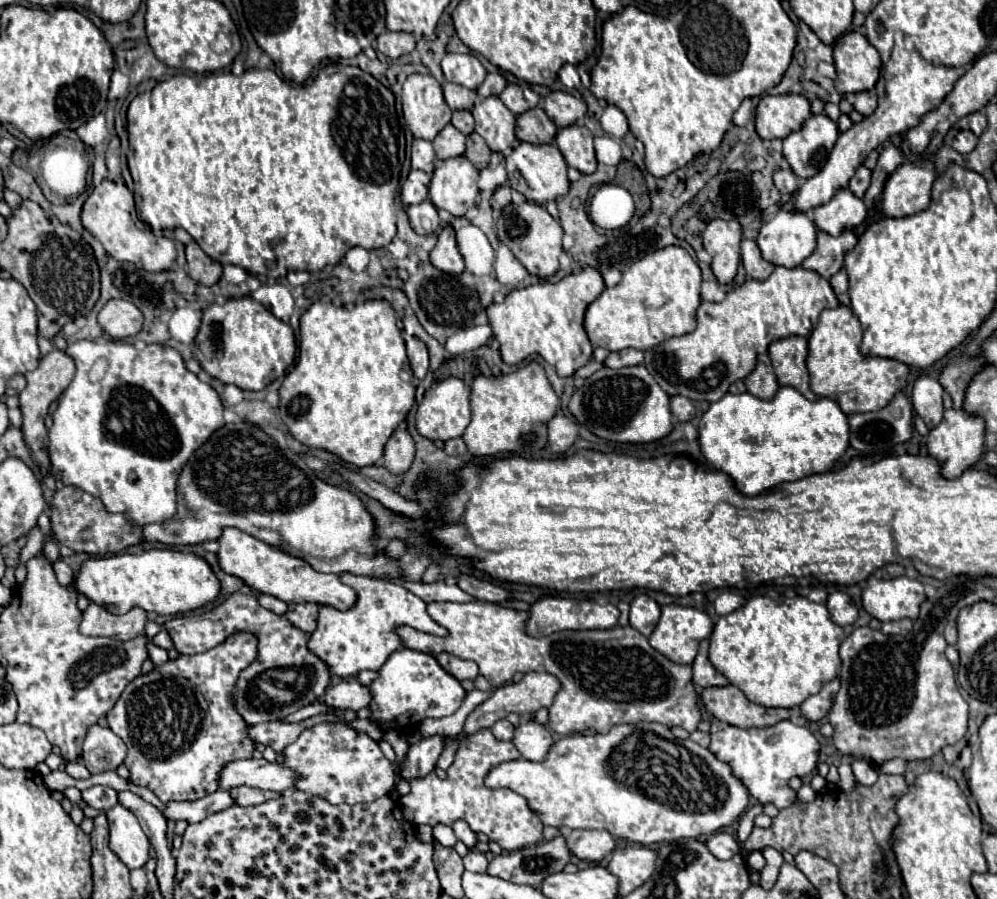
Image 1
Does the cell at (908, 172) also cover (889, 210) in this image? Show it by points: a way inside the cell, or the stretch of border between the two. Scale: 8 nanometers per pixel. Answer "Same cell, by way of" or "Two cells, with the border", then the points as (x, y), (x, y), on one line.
Same cell, by way of (909, 185), (890, 196)

